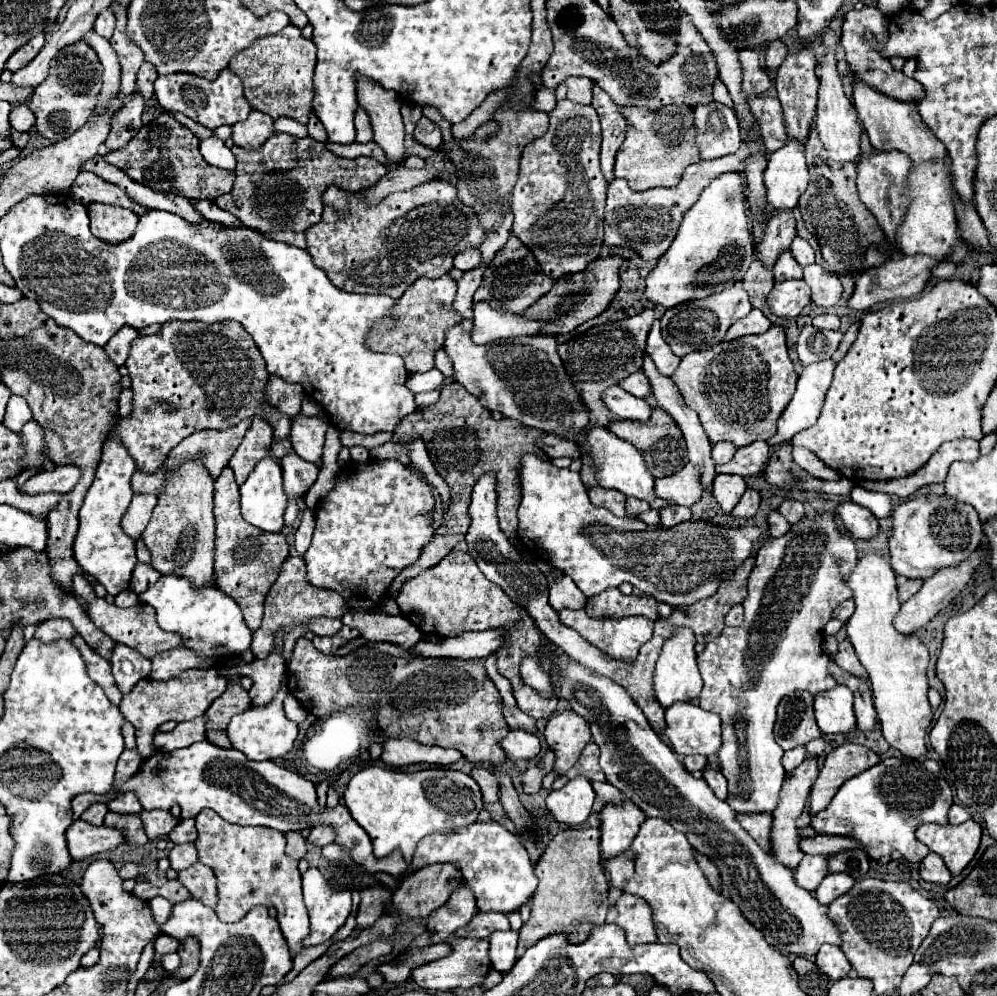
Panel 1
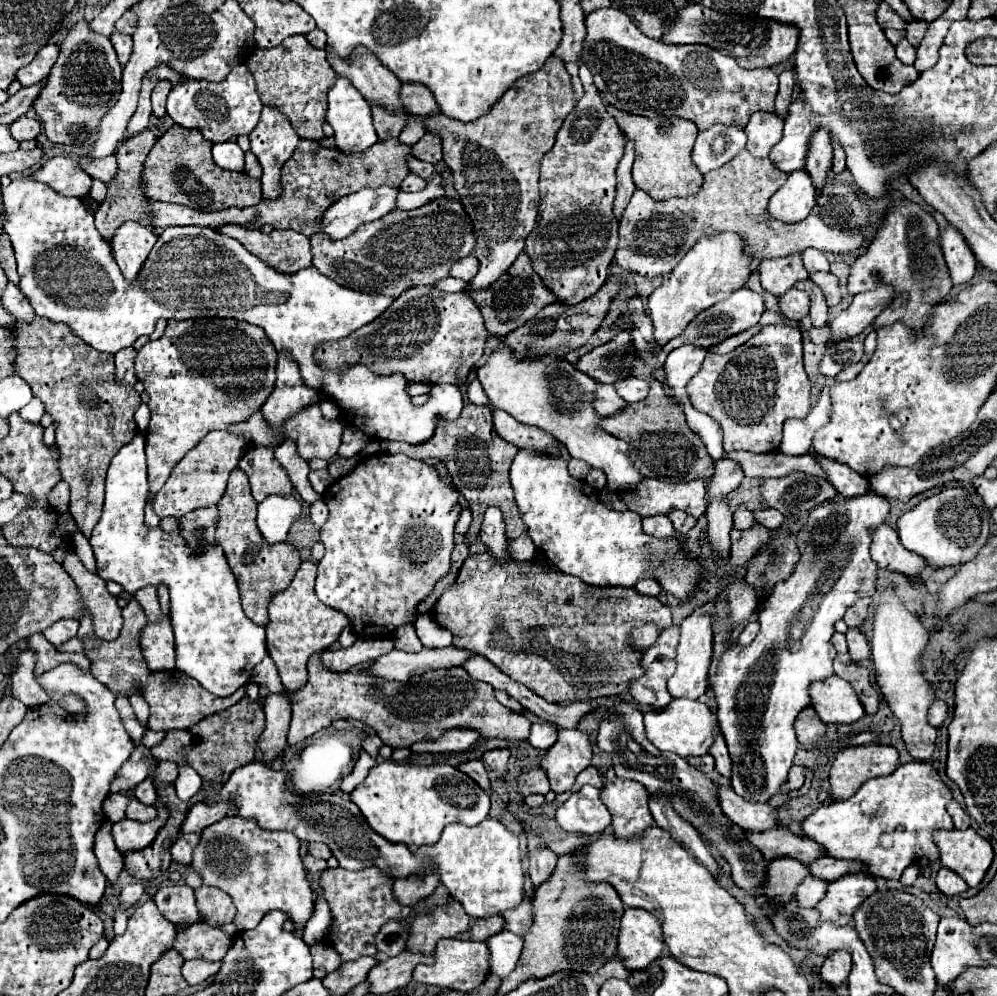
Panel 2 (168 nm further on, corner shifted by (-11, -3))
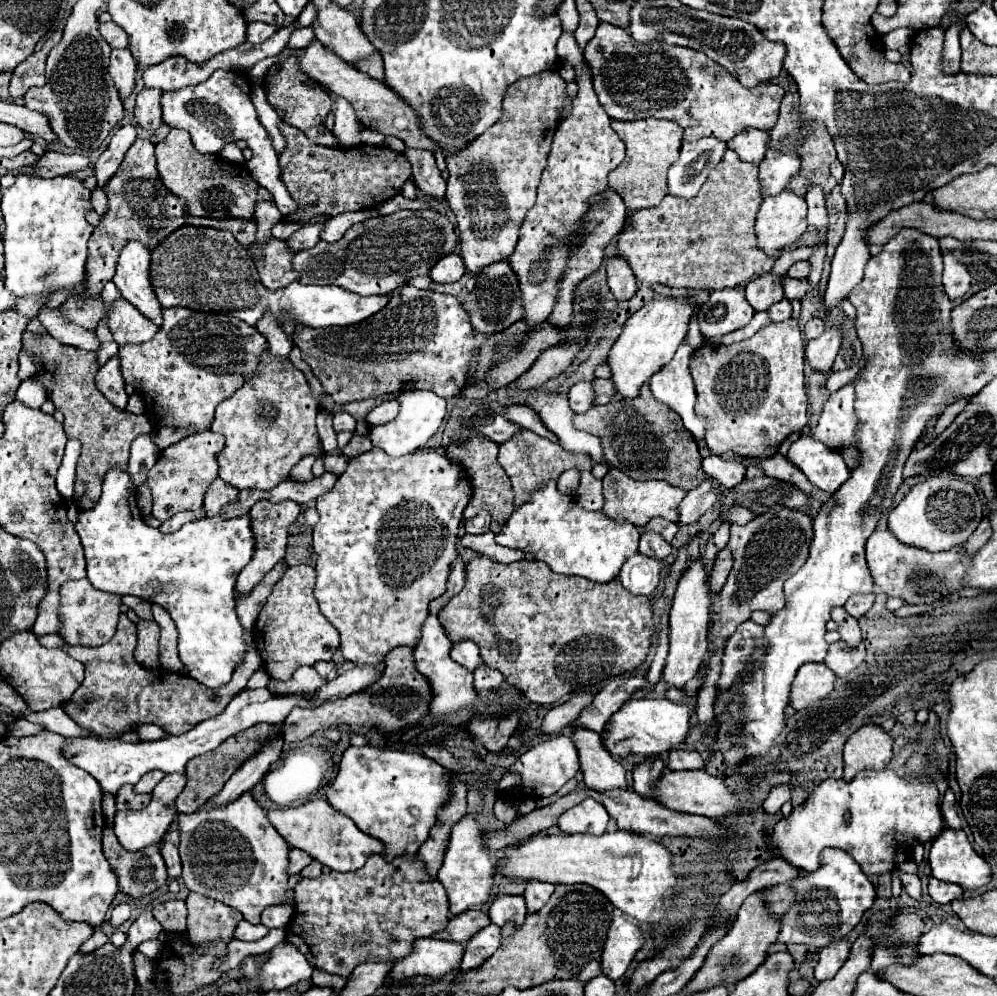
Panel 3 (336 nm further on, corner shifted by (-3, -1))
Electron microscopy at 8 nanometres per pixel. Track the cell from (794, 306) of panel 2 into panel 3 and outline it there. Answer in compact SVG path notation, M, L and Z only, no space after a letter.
M782 298L780 302L772 304L772 306L768 308L768 314L770 314L772 322L782 322L782 320L788 320L788 318L790 318L790 314L792 314L792 304L790 304L790 300Z

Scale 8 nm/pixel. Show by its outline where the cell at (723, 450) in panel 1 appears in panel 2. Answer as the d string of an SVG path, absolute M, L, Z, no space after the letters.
M728 458L716 462L716 472L710 480L710 484L706 482L706 500L718 500L718 498L726 498L730 492L734 492L740 482L744 478L744 472L740 470L740 466Z

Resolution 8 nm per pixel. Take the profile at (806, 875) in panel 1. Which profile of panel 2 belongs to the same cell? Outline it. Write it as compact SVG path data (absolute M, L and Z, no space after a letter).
M806 876L806 878L802 880L802 884L796 888L794 898L796 898L796 902L798 902L802 908L814 908L814 906L822 900L822 896L824 896L824 892L826 892L826 886L828 886L828 882L816 880L816 878L812 878L812 876Z

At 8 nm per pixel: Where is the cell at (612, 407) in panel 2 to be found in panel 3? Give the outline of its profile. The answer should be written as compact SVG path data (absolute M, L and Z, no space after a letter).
M578 382L568 392L568 400L574 412L590 410L594 406L594 398L596 398L596 392L594 392L592 382Z

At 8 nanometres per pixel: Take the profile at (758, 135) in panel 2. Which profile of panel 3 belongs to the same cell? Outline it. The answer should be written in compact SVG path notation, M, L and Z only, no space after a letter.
M748 128L736 134L730 142L728 148L732 148L742 160L746 162L756 162L760 164L764 158L764 152L770 142L770 132L768 130L758 130L758 128Z

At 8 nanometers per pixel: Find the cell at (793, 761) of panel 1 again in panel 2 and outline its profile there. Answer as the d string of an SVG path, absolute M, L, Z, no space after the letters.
M792 766L788 774L788 786L790 790L798 790L804 784L804 770L800 766Z

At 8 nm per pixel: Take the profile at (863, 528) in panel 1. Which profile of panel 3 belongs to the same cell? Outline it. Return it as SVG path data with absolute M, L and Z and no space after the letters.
M876 530L866 542L866 562L874 584L888 596L904 598L908 604L932 602L938 598L952 596L952 592L964 588L964 574L970 566L970 556L964 556L962 548L928 554L926 550L916 550L914 546L904 546L894 538L890 530Z

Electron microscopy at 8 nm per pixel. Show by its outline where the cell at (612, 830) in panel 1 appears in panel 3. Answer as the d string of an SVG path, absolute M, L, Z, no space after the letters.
M572 730L572 740L576 740L584 784L596 792L608 792L612 788L628 790L626 770L610 756L602 746L602 738L590 730Z

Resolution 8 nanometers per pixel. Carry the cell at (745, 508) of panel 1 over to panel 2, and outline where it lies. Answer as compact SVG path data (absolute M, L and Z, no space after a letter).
M756 524L756 528L748 530L748 532L740 532L740 530L732 530L732 556L730 556L730 564L734 568L746 566L748 560L758 552L760 544L764 544L768 540L768 530L760 524Z

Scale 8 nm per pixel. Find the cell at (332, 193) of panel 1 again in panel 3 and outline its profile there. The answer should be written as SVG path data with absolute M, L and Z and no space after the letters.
M324 218L324 220L312 220L312 222L300 226L300 228L288 238L288 242L292 242L292 248L294 248L296 252L306 250L306 248L314 248L316 242L320 240L320 232L324 230L324 224L326 224L326 218Z

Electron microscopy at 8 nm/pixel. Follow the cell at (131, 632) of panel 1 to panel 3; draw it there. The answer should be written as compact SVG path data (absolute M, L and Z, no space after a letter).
M86 578L64 582L60 586L60 618L62 618L60 636L66 640L66 644L82 644L82 646L106 644L116 631L121 604L119 595L96 590Z

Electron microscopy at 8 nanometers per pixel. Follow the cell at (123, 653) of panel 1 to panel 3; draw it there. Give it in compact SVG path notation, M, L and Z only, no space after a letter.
M140 724L136 730L138 730L138 736L142 740L156 740L156 738L164 738L166 736L166 732L162 728L154 726L154 724Z

